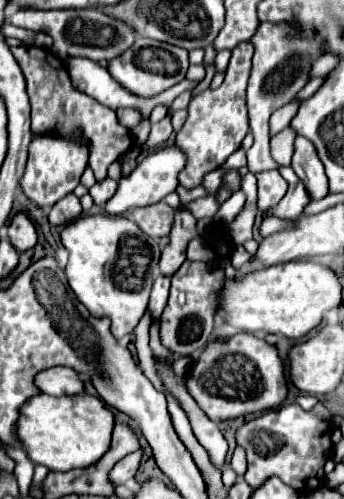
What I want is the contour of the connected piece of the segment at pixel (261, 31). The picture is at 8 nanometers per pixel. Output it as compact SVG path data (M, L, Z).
M261 23L251 41L255 45L255 55L247 85L247 109L255 143L246 151L246 156L247 169L255 175L259 171L281 167L270 155L269 117L281 105L293 101L295 95L309 83L311 65L325 53L325 37L297 37L297 33L289 29L289 25Z

